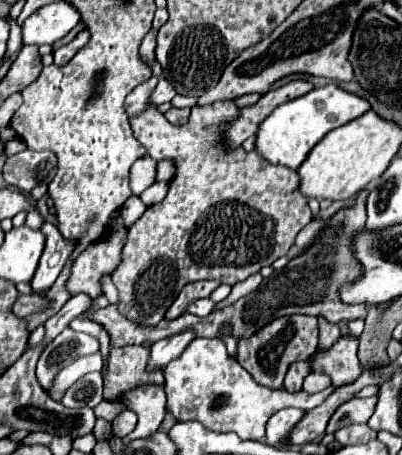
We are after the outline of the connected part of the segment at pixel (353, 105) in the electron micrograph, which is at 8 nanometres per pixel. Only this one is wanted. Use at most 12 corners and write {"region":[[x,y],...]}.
{"region":[[335,83],[279,105],[255,149],[297,169],[329,131],[367,113]]}

